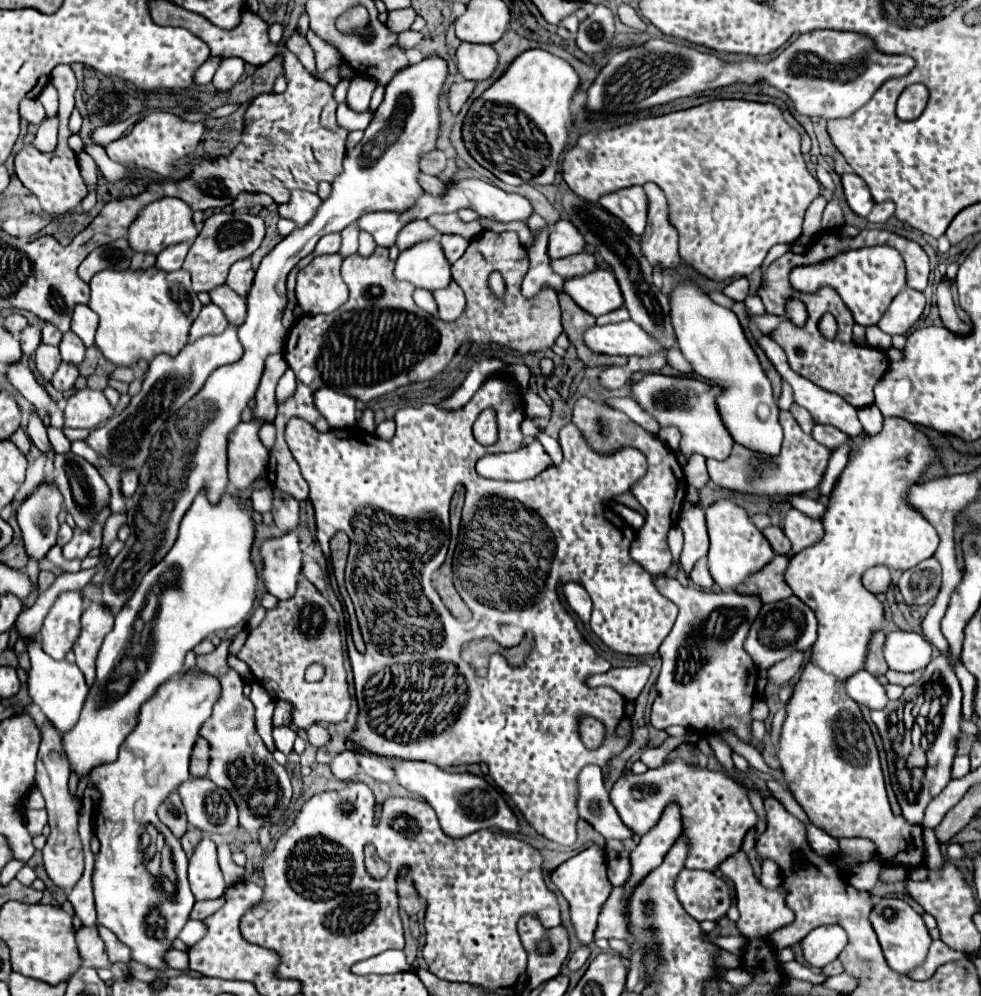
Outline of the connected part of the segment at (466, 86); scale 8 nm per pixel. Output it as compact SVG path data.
M456 79L454 85L448 89L446 99L448 99L448 107L452 113L458 113L462 109L462 105L466 103L466 99L470 97L472 89L476 87L474 81L466 81L466 79Z

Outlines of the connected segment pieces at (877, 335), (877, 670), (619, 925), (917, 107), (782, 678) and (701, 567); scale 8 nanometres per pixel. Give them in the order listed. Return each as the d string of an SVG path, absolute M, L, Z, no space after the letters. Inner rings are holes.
M876 325L866 327L866 339L870 345L874 345L876 349L882 349L882 351L886 351L890 347L890 341L892 341L892 337L886 335L884 331L880 331Z
M876 631L870 639L866 661L864 661L864 669L870 671L872 675L884 675L888 671L888 665L886 665L884 655L882 655L882 645L884 645L884 633Z
M614 887L604 911L600 913L600 929L596 939L626 939L628 927L622 915L622 887Z
M912 85L902 91L898 97L896 105L896 115L902 121L912 121L917 119L924 111L928 103L928 89L924 85Z
M794 651L794 653L788 655L786 659L778 661L776 665L772 665L772 667L768 669L768 677L772 679L774 685L780 687L780 685L788 683L788 681L800 671L802 661L804 661L804 653L802 653L802 651Z
M702 557L702 559L696 561L696 565L694 565L692 573L690 573L690 579L692 579L698 587L702 587L702 589L710 589L710 587L714 585L714 579L712 579L712 575L710 575L710 571L708 571L706 557Z

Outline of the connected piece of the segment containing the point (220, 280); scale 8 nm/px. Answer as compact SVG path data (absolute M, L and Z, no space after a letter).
M214 213L204 221L204 229L192 243L186 261L182 269L190 271L192 275L192 287L196 293L200 291L212 291L226 283L228 267L244 257L250 257L264 239L264 221L260 217L254 217L250 213Z

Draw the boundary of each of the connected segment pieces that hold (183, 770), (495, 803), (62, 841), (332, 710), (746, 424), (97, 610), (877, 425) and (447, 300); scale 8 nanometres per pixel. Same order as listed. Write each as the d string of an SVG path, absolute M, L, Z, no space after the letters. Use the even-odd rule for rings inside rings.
M194 669L188 675L180 675L178 679L164 683L164 687L160 687L160 691L156 691L156 697L148 699L144 703L144 707L140 709L138 725L128 735L126 743L120 747L120 755L118 755L116 763L112 763L112 765L108 763L104 767L98 767L90 775L90 779L96 783L96 789L102 793L102 803L100 803L100 811L96 817L96 837L100 841L100 853L96 855L96 865L94 865L94 897L96 897L98 923L108 927L124 945L128 945L132 949L134 961L144 963L154 969L166 969L162 955L170 949L172 941L178 937L178 933L186 925L188 915L194 905L194 895L188 887L188 877L186 877L188 859L182 849L174 849L174 853L172 853L172 861L176 863L176 891L170 897L162 897L162 893L158 891L160 879L154 877L146 869L146 863L144 863L144 855L142 855L142 847L140 847L140 835L144 831L144 825L138 825L136 805L138 805L138 813L148 813L142 809L158 809L158 805L174 789L178 789L178 785L184 783L184 779L190 779L188 763L190 763L192 743L196 743L196 739L198 739L200 723L204 723L204 719L208 719L208 715L212 713L212 705L214 705L218 693L220 693L220 683L216 683L216 679L212 679L212 675L204 675ZM152 909L158 909L160 915L166 919L166 927L160 931L160 935L156 935L158 931L152 933L150 929L146 929L146 915Z
M418 761L392 763L392 767L404 789L420 795L432 805L432 809L438 815L440 827L448 837L460 839L490 827L498 827L502 831L518 831L518 819L504 801L502 793L496 787L488 785L482 777L470 773L452 773L432 763L418 763Z
M44 721L40 725L42 733L42 743L38 751L38 761L36 761L36 787L40 789L46 809L48 809L48 825L50 825L50 837L46 839L46 845L42 849L44 855L44 869L48 877L58 885L60 889L72 889L84 871L84 853L82 853L82 843L78 835L78 809L74 799L68 793L68 759L64 759L64 751L60 751L60 733Z
M304 575L298 577L296 595L278 601L274 609L266 611L264 621L256 629L250 629L236 657L250 667L256 681L266 687L272 699L292 703L296 727L306 729L312 723L338 723L346 717L352 701L346 683L336 611ZM312 663L320 663L326 673L320 681L306 683L304 673Z
M684 283L672 291L672 325L674 325L676 337L678 337L678 347L680 347L682 355L688 359L688 363L692 365L694 373L698 377L702 377L704 381L710 381L712 385L722 389L722 393L716 397L716 407L718 407L718 413L724 421L724 427L728 429L734 443L738 443L750 451L756 451L756 453L778 455L780 445L782 445L782 425L778 421L780 409L778 409L778 403L772 395L770 379L766 377L748 339L744 337L744 331L738 323L738 317L730 309L716 305L698 285Z
M90 603L90 607L82 615L82 631L78 641L74 643L74 653L88 685L94 683L96 655L104 637L108 635L108 631L112 631L112 623L114 615L102 603Z
M868 405L868 407L858 409L858 417L860 417L860 423L868 435L876 435L882 429L884 417L880 415L880 409L876 405Z
M452 281L448 287L444 289L436 289L432 291L436 305L438 305L438 317L444 321L454 321L460 317L460 313L464 311L466 299L462 289L456 285L456 281Z

